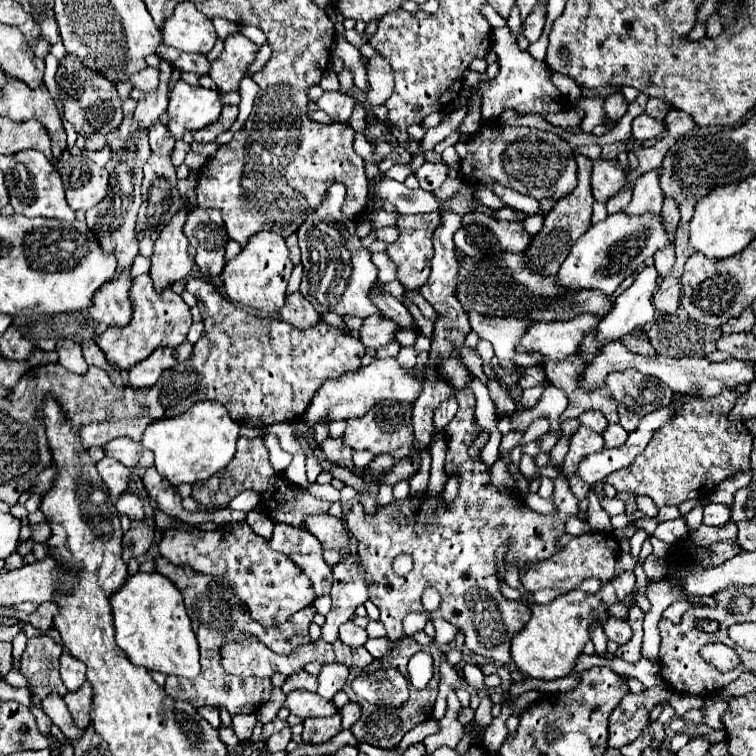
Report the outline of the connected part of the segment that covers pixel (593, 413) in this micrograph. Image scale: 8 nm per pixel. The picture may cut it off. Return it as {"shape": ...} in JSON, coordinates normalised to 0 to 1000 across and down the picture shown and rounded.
{"shape":[[[779,542],[779,545],[771,545],[769,550],[766,550],[766,558],[769,558],[769,563],[776,563],[776,566],[782,566],[784,571],[792,571],[792,574],[798,574],[798,569],[803,566],[803,556],[800,556],[800,550],[795,548],[795,545],[790,545],[790,542]]]}

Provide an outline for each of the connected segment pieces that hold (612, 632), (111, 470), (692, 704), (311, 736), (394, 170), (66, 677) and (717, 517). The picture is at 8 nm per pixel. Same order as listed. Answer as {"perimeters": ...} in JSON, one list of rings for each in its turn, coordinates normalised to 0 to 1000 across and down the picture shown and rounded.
{"perimeters":[[[[811,815],[798,825],[798,831],[800,831],[803,844],[811,847],[811,849],[816,849],[819,854],[821,852],[829,852],[832,844],[835,844],[835,839],[837,839],[837,833],[832,831],[832,825],[827,820],[816,820]]],[[[139,603],[134,611],[128,611],[128,622],[131,622],[131,627],[134,627],[142,648],[144,648],[149,656],[160,656],[160,653],[171,646],[176,622],[160,616],[155,608]]],[[[892,915],[882,926],[882,930],[892,937],[896,947],[902,948],[914,938],[929,938],[933,931],[933,923],[927,923],[927,921],[917,921],[915,918]]],[[[451,944],[435,950],[409,950],[401,955],[401,981],[403,984],[425,984],[438,979],[446,968],[451,968]]],[[[525,217],[525,220],[517,220],[512,228],[507,228],[504,233],[507,235],[517,235],[517,238],[525,238],[525,241],[533,241],[538,233],[544,233],[546,225],[541,220],[533,220],[533,217]]],[[[83,862],[81,865],[81,886],[78,886],[78,892],[81,892],[81,899],[83,899],[86,910],[91,915],[97,915],[97,913],[107,910],[110,902],[112,902],[112,878],[104,876],[102,870],[91,868],[89,862]]],[[[935,667],[930,677],[930,693],[935,696],[956,696],[964,690],[964,669],[959,667]]]]}

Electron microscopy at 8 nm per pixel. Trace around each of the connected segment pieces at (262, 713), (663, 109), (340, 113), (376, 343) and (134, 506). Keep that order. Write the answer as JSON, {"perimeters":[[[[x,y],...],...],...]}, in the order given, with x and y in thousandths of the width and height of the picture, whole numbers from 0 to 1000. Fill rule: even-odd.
{"perimeters":[[[[362,910],[360,913],[357,925],[343,935],[340,939],[340,952],[347,958],[357,955],[365,948],[369,938],[374,934],[378,926],[378,919],[372,915],[372,911]]],[[[860,130],[853,142],[853,149],[868,159],[877,160],[888,140],[872,130]]],[[[430,122],[419,132],[419,138],[427,148],[433,148],[446,161],[459,161],[467,151],[467,143],[470,143],[470,132],[464,127],[451,124],[451,122]]],[[[504,415],[488,418],[488,421],[483,421],[480,434],[478,434],[478,452],[485,460],[499,463],[499,460],[507,460],[509,455],[515,455],[517,450],[522,450],[522,442],[528,437],[530,434],[525,434],[525,429],[520,429],[520,423],[507,421]]],[[[165,651],[157,659],[157,664],[155,664],[155,677],[171,683],[173,690],[184,690],[192,683],[192,677],[189,677],[189,661],[181,653],[176,653],[176,651]]]]}

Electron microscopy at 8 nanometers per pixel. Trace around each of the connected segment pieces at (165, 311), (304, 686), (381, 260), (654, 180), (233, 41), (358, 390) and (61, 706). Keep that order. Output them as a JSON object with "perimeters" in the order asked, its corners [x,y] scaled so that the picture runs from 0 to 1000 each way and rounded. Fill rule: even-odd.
{"perimeters":[[[[187,362],[179,368],[173,378],[173,399],[176,399],[176,423],[160,434],[142,434],[136,442],[126,447],[126,455],[139,466],[144,481],[152,489],[176,487],[181,479],[192,476],[202,463],[210,458],[237,458],[245,452],[247,437],[253,431],[253,413],[250,405],[231,389],[226,381],[208,389],[202,384],[202,373],[197,362]]],[[[403,886],[393,889],[390,894],[385,894],[377,905],[374,905],[374,915],[388,915],[388,913],[409,913],[409,915],[417,915],[419,913],[419,897],[406,892]]],[[[495,333],[491,344],[500,354],[500,372],[509,376],[525,369],[525,353],[511,333]]],[[[872,225],[848,230],[848,238],[843,238],[837,249],[837,265],[824,278],[827,283],[853,283],[853,280],[874,280],[877,272],[877,254],[872,246]]],[[[319,42],[306,45],[298,53],[295,71],[282,82],[276,101],[295,122],[306,122],[316,116],[319,103],[324,101],[329,85],[337,79],[340,61],[324,50]]],[[[507,474],[493,479],[475,492],[462,492],[446,503],[435,503],[425,511],[425,516],[414,524],[409,540],[398,550],[403,558],[417,563],[422,556],[430,556],[433,561],[440,556],[459,556],[459,553],[475,553],[488,545],[488,540],[509,532],[509,529],[525,529],[525,532],[541,532],[546,534],[560,516],[560,508],[546,497],[546,489],[536,489],[528,484],[525,474]]],[[[65,918],[57,923],[57,939],[60,944],[70,952],[73,960],[78,960],[78,966],[86,971],[86,976],[91,979],[99,979],[102,974],[110,971],[110,966],[104,966],[99,958],[97,958],[97,950],[91,947],[89,937],[86,937],[86,929],[78,918]]]]}

